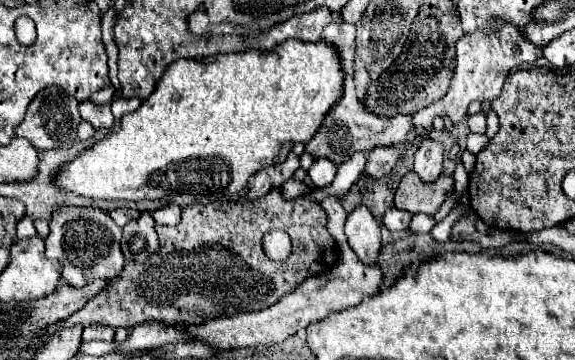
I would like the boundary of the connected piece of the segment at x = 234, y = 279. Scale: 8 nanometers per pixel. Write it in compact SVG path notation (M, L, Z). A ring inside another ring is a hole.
M277 188L269 190L259 200L243 202L243 204L241 202L231 204L229 200L211 200L211 198L197 200L193 204L183 204L181 222L177 226L157 224L157 234L161 242L161 250L157 254L153 254L145 262L135 262L135 260L125 262L125 270L115 280L115 286L111 286L111 290L103 290L103 294L87 302L87 306L79 310L79 314L73 314L61 324L49 326L33 342L35 344L47 342L55 330L63 326L71 326L71 322L79 322L83 328L89 326L91 322L105 322L105 326L115 326L115 328L125 326L131 330L133 326L147 322L147 318L167 318L167 322L203 324L211 318L263 310L275 304L287 292L295 290L295 286L299 286L299 282L303 282L305 278L317 276L329 270L331 266L335 266L339 258L339 248L337 248L335 238L327 230L327 214L321 208L321 204L305 200L305 198L285 200ZM271 230L287 232L293 242L293 252L283 262L269 260L261 248L263 234Z

